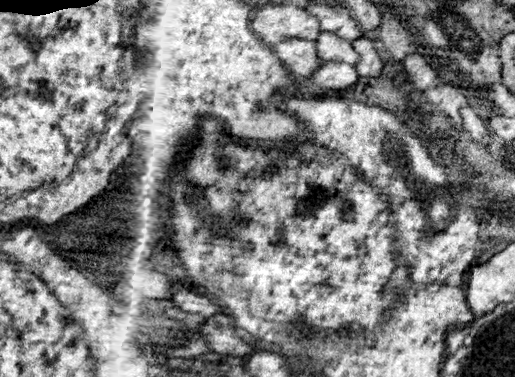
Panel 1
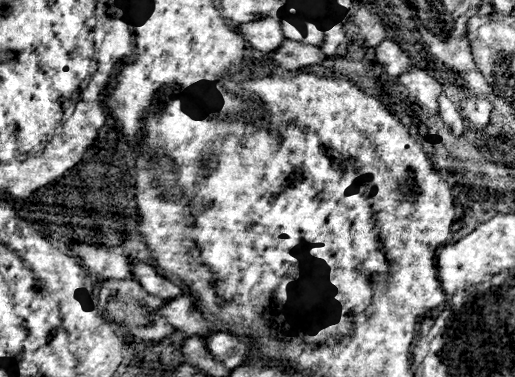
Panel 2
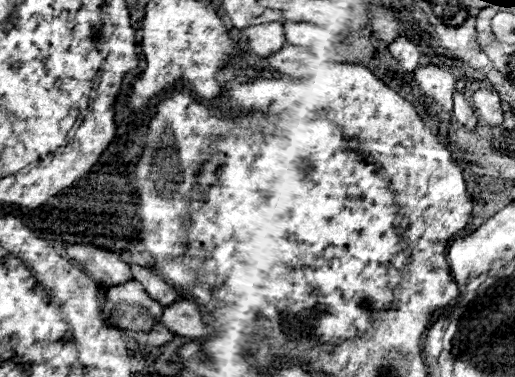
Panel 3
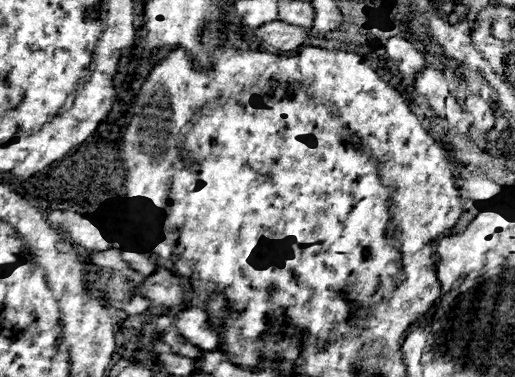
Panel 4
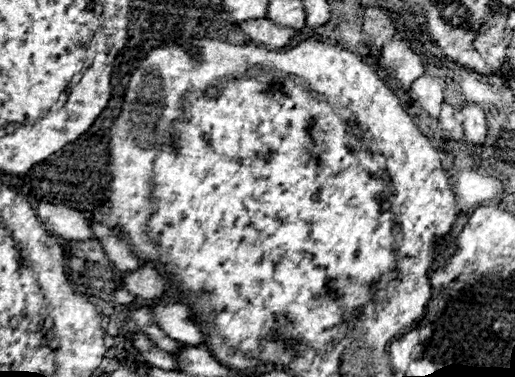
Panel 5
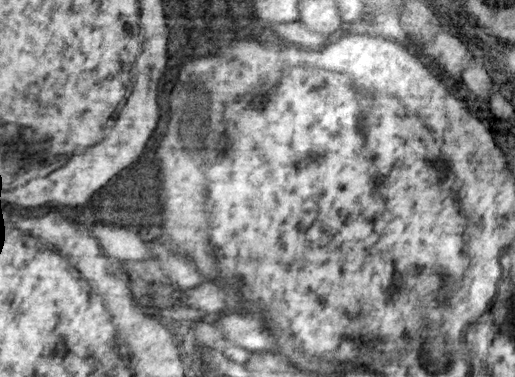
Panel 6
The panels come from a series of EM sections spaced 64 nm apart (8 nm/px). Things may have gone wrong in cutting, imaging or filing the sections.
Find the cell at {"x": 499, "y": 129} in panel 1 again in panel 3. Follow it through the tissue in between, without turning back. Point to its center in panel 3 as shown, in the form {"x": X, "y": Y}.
{"x": 487, "y": 106}

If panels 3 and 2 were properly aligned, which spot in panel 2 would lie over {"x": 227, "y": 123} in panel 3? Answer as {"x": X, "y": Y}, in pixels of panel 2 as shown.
{"x": 220, "y": 117}

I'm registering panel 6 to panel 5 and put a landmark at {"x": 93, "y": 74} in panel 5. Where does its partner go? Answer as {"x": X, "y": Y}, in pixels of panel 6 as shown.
{"x": 138, "y": 96}

